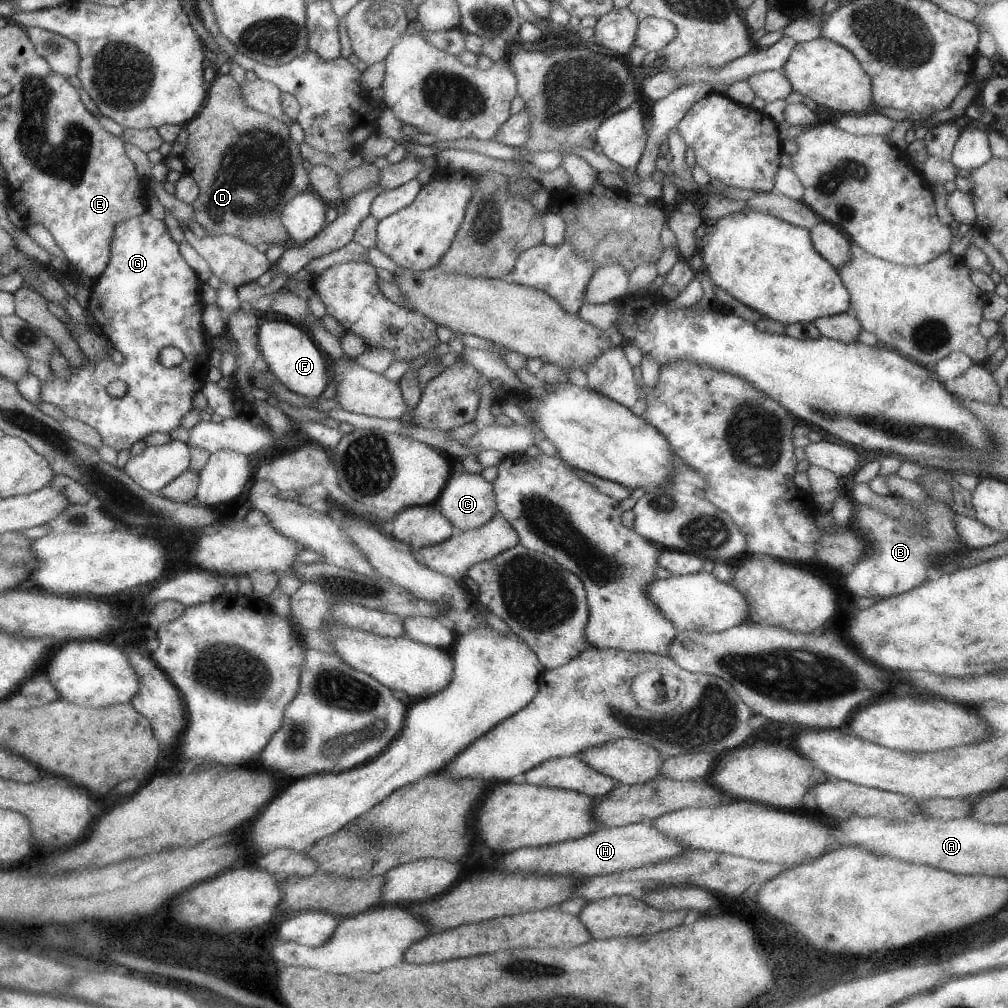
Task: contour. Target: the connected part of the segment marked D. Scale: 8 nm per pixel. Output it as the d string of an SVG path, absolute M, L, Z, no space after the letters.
M217 75L200 111L183 126L188 136L183 154L179 154L183 162L182 174L189 175L199 190L192 204L194 220L207 232L207 237L231 235L254 247L261 242L289 246L291 241L281 224L280 212L292 196L309 189L299 146L291 140L289 128L282 121L245 106L239 88L231 75Z

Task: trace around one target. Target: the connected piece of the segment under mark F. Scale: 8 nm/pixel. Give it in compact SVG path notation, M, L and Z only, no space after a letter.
M289 319L269 320L257 326L257 344L259 346L260 361L264 362L285 388L291 392L309 399L317 398L325 386L330 382L329 361L320 347L314 342L314 337L299 323Z

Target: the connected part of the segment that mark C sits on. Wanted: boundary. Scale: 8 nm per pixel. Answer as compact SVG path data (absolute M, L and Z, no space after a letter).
M455 472L450 474L449 480L439 493L435 505L458 532L481 528L483 524L487 524L487 521L491 520L492 516L495 516L496 509L491 483L484 480L481 475Z

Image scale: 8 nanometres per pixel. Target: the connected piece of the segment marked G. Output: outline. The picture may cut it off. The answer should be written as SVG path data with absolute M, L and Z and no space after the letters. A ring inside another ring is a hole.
M149 213L141 214L115 224L111 234L111 258L104 273L95 279L90 288L87 311L95 325L107 336L111 347L125 358L121 364L111 359L95 360L87 358L79 368L69 367L65 378L51 375L41 381L41 402L53 404L66 418L77 420L90 427L101 440L102 445L126 454L131 445L152 433L168 434L175 430L179 421L193 408L191 399L195 392L206 383L206 374L212 361L210 352L205 348L205 329L201 324L202 300L201 282L179 254L178 244L171 236L163 221L155 220ZM163 346L174 346L183 355L181 363L170 368L159 364L157 354ZM121 380L127 384L125 394L114 398L107 394L109 383Z

